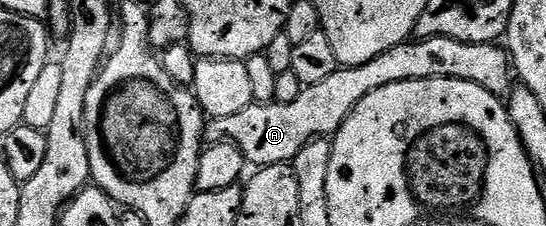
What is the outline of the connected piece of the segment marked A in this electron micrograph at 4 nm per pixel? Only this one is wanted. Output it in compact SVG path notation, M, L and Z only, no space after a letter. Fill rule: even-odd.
M434 36L428 40L412 38L405 44L393 46L393 50L385 50L385 54L377 54L373 62L352 68L339 67L333 74L329 74L329 78L303 87L297 99L288 104L253 102L245 106L245 110L229 114L229 118L208 119L205 124L205 140L207 144L226 141L237 145L244 161L248 165L255 164L251 166L256 169L291 164L297 154L309 146L309 142L334 137L345 118L353 114L357 102L365 98L365 94L373 94L373 90L381 90L381 86L389 86L393 82L429 78L473 82L500 98L510 97L513 91L513 65L506 47L498 43L457 42L457 38L444 36Z

